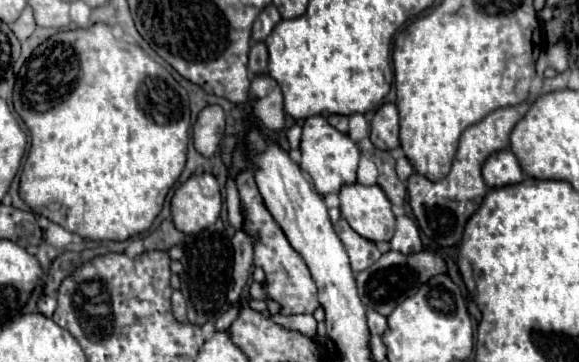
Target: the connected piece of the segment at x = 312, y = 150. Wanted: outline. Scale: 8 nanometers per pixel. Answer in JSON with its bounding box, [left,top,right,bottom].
[301,116,361,194]

